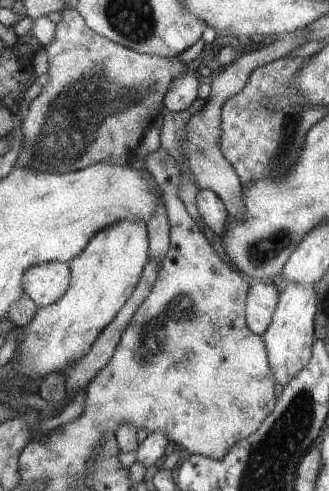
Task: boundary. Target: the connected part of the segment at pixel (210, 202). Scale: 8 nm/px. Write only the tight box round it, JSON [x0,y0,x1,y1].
[194,189,227,237]

